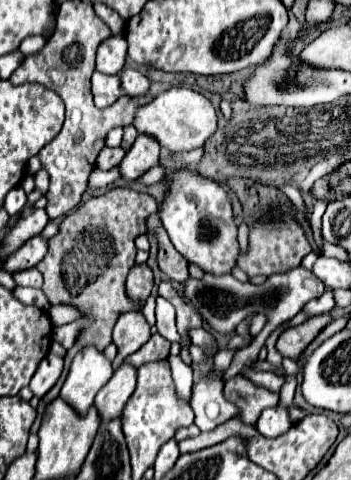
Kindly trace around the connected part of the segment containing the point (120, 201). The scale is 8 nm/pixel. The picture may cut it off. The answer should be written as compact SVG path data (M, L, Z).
M116 188L102 196L90 198L86 204L68 214L60 224L60 232L50 238L50 252L36 264L44 276L44 294L50 304L70 304L78 308L82 316L94 318L92 328L82 328L74 346L66 352L66 370L80 348L92 344L98 350L104 350L112 342L112 326L118 316L128 310L138 310L138 304L126 296L124 282L136 258L134 240L148 232L146 220L154 212L156 200L152 196Z

